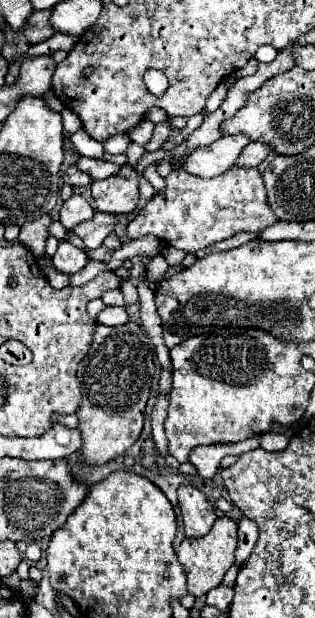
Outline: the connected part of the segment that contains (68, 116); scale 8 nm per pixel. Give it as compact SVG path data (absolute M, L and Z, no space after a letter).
M65 110L61 116L63 116L63 126L65 126L65 130L67 130L69 134L75 134L75 132L81 128L79 116L77 116L77 114L73 114L71 110Z

